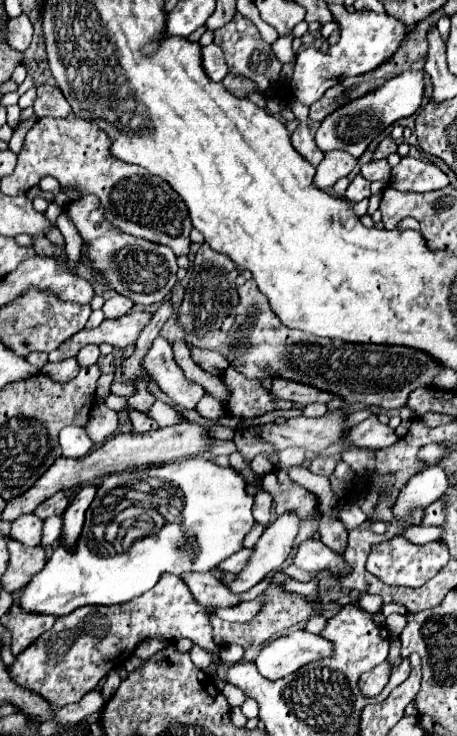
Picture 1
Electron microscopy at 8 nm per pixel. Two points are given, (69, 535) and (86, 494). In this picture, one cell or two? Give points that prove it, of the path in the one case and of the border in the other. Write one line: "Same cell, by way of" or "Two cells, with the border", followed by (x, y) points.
Same cell, by way of (71, 512)

